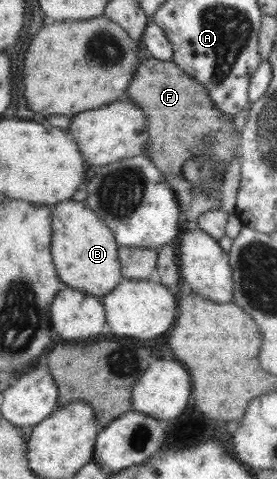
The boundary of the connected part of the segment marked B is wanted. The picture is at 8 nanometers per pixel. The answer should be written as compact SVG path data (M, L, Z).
M62 200L51 209L51 251L58 277L66 286L102 298L123 279L113 231L88 208L86 201Z

